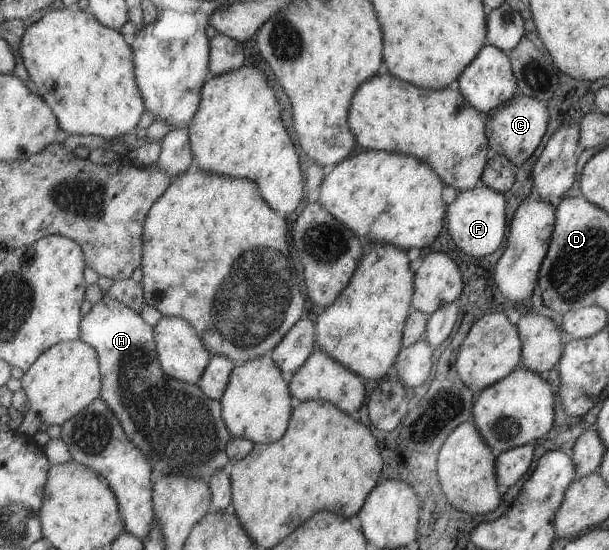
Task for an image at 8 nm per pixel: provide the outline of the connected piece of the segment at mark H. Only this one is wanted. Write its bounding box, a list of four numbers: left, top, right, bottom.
[79,293,231,483]

